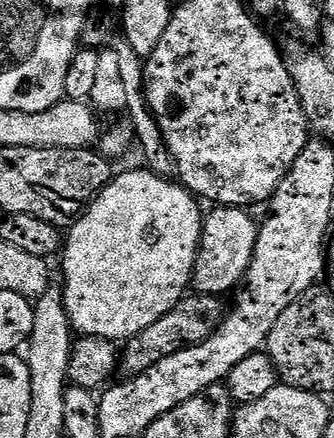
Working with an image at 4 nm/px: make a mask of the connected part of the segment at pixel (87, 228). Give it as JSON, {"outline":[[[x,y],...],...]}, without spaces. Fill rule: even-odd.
{"outline":[[[148,169],[142,171],[127,171],[124,175],[116,174],[111,184],[103,188],[91,201],[91,206],[71,224],[65,235],[65,246],[61,251],[63,257],[63,300],[67,315],[71,318],[71,326],[80,336],[96,335],[116,341],[126,341],[153,325],[155,321],[161,321],[161,317],[173,310],[179,301],[188,294],[192,286],[191,275],[195,271],[195,262],[199,252],[199,242],[203,236],[204,212],[199,212],[200,200],[192,195],[182,182],[172,181],[170,178],[163,178],[155,175]]]}

